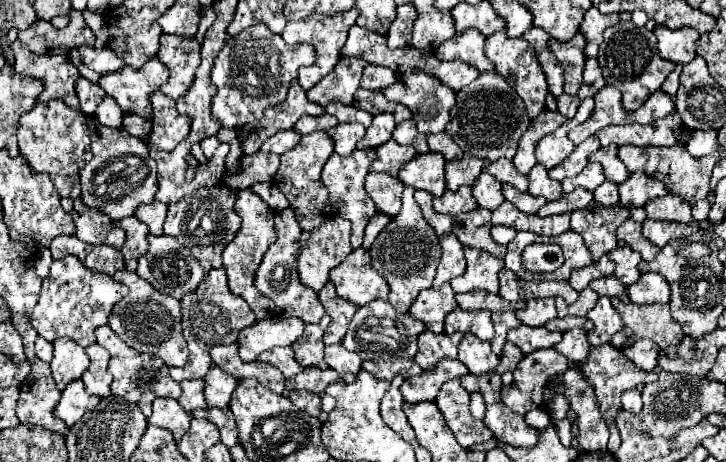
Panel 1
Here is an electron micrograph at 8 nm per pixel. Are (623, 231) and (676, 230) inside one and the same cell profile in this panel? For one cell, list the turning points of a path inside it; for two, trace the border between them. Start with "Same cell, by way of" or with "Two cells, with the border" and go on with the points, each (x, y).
Two cells, with the border (643, 223), (642, 234), (646, 238), (648, 238), (648, 240), (650, 240), (652, 244), (656, 244), (656, 246), (660, 247), (661, 249)

